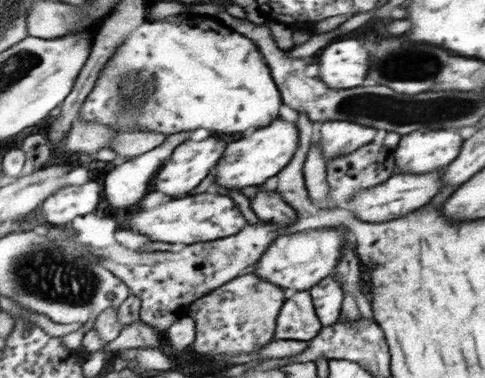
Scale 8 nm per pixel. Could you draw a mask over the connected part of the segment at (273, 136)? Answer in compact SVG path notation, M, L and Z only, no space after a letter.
M280 118L266 127L239 137L236 141L230 139L224 155L226 161L220 161L218 165L218 181L215 181L215 185L228 189L242 189L252 185L260 186L268 181L268 177L278 176L296 155L300 147L300 134L297 123Z

